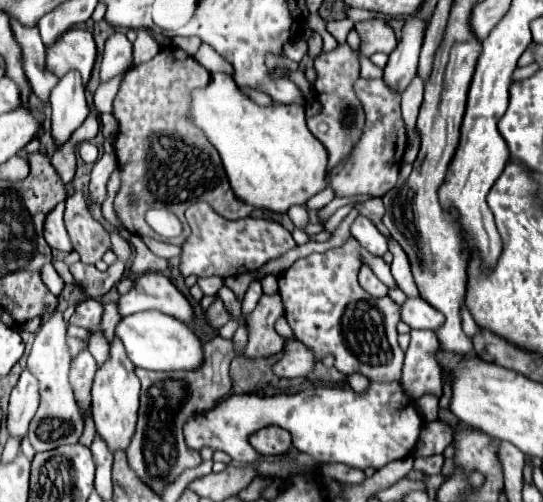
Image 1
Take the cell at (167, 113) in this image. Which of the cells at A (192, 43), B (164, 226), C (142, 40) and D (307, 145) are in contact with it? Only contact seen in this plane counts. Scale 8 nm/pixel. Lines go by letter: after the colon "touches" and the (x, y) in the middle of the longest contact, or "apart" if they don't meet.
A: touches (183, 50)
B: touches (155, 230)
C: touches (149, 59)
D: touches (214, 146)

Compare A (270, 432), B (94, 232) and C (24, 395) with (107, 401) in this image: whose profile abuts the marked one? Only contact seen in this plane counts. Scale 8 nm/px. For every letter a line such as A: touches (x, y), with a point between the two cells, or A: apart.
A: apart
B: apart
C: apart

